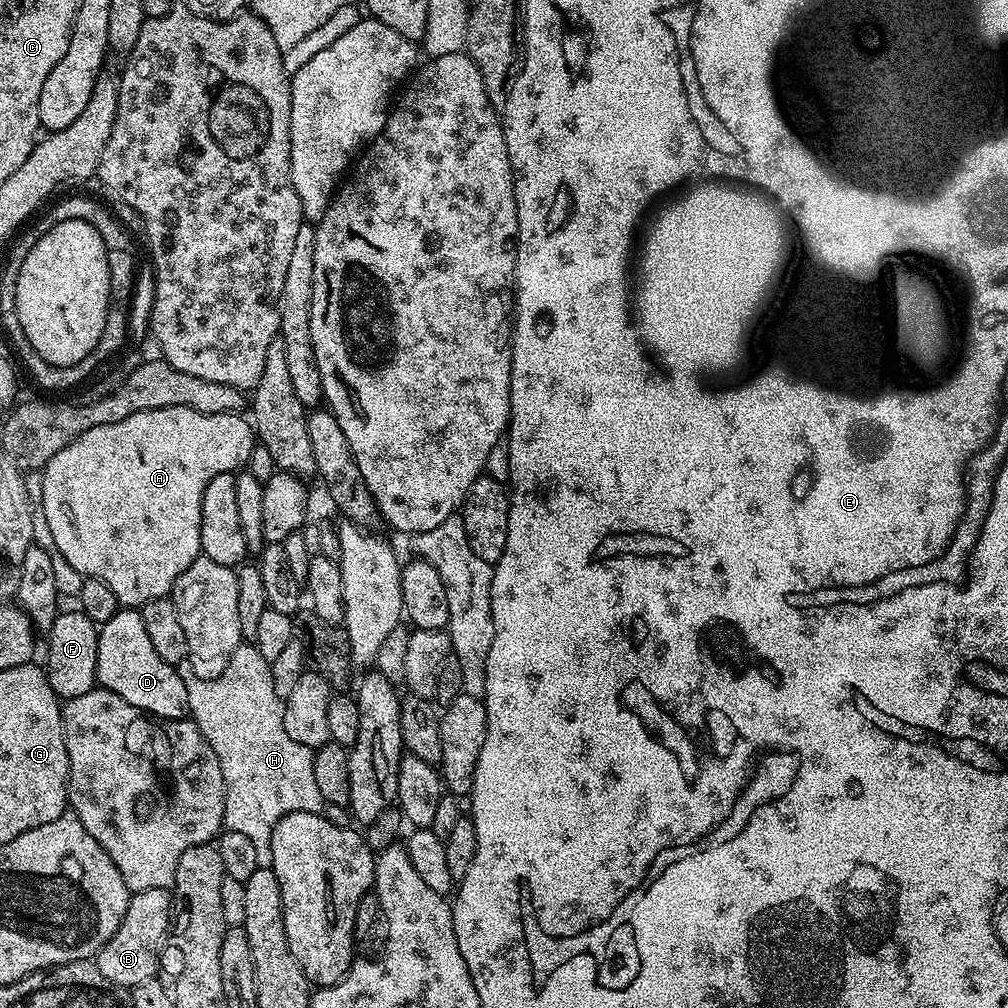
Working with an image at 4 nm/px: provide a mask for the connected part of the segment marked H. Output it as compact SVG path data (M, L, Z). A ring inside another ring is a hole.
M241 642L227 657L220 676L207 680L196 676L191 663L179 665L178 671L186 686L186 698L190 719L202 730L210 750L218 758L218 766L224 779L224 828L229 832L250 838L258 853L258 868L272 867L272 831L283 816L291 812L320 812L325 807L322 794L318 794L318 782L314 782L313 749L302 746L286 734L282 697L274 690L272 665L258 654L255 643Z

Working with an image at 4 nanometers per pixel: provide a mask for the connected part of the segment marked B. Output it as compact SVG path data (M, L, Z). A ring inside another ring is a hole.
M167 888L132 892L128 909L114 934L94 957L96 969L102 978L110 978L112 984L130 990L138 982L146 982L157 975L160 966L160 947L169 934L174 915L174 896Z

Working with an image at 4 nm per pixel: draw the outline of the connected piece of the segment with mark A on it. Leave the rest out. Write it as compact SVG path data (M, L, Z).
M179 404L178 406L170 406L169 408L148 408L145 412L136 412L130 417L124 418L122 421L114 422L108 425L94 426L92 429L87 429L75 440L69 442L64 449L58 450L51 458L49 458L47 464L42 468L42 474L44 477L40 480L40 504L38 500L38 508L44 511L44 524L48 527L48 532L52 535L51 547L73 568L76 572L81 572L79 575L84 578L99 578L102 582L106 582L106 586L110 586L110 590L114 590L117 601L124 606L142 606L147 600L163 600L172 591L172 587L176 585L176 580L186 570L186 566L190 566L196 561L196 557L201 555L200 550L200 519L202 518L202 494L206 490L206 486L210 482L210 478L214 478L218 474L226 474L227 472L235 473L237 470L243 469L247 465L250 454L254 447L254 428L247 419L243 420L243 415L233 414L227 412L226 414L202 414L198 410L194 410L190 406Z

